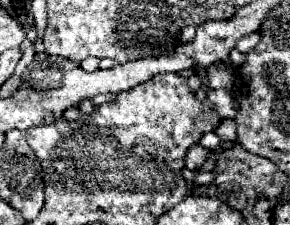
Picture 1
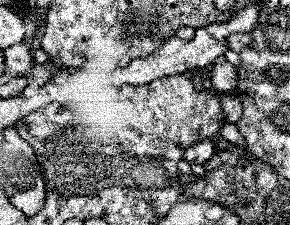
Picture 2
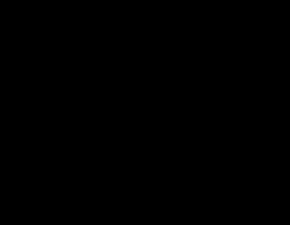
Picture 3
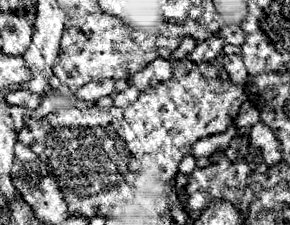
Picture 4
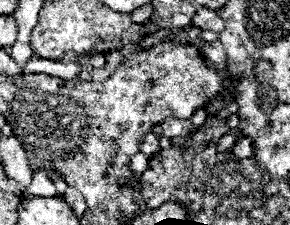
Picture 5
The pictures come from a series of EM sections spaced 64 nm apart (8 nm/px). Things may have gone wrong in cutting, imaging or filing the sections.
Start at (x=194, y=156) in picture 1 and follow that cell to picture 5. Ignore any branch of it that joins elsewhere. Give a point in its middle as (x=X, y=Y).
(x=169, y=129)

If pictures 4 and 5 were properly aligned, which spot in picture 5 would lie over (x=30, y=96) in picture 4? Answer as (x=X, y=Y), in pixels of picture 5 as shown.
(x=6, y=60)

